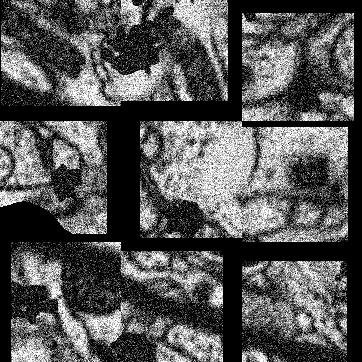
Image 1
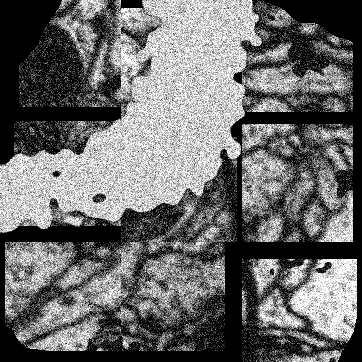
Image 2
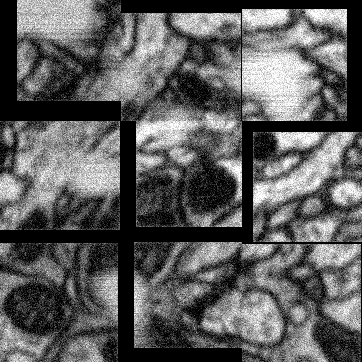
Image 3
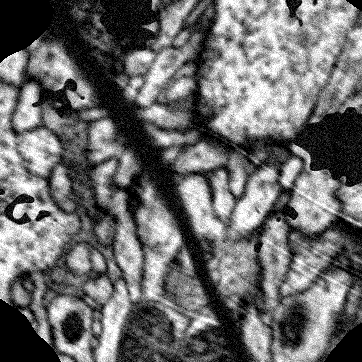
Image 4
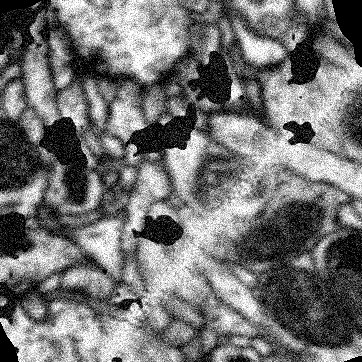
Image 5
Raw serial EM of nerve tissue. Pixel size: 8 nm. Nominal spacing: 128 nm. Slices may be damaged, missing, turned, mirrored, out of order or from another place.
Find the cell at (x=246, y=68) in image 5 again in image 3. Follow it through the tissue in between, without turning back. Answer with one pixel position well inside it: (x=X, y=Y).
(x=314, y=285)

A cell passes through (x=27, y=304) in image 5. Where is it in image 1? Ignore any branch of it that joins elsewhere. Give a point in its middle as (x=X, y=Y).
(x=149, y=147)

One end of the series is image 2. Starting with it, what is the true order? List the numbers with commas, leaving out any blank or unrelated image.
2, 3, 1, 5, 4

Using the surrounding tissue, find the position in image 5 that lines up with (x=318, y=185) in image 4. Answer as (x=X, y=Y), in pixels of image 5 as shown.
(x=260, y=48)

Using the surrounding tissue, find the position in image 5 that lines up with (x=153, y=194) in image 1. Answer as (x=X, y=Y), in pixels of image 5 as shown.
(x=83, y=308)

